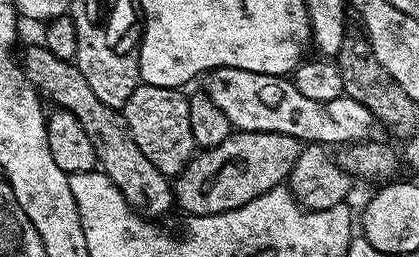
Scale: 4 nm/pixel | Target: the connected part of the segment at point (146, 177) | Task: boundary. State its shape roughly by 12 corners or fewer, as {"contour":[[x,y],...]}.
{"contour":[[45,46],[20,63],[47,101],[74,113],[98,168],[130,207],[158,218],[171,181],[77,63]]}

